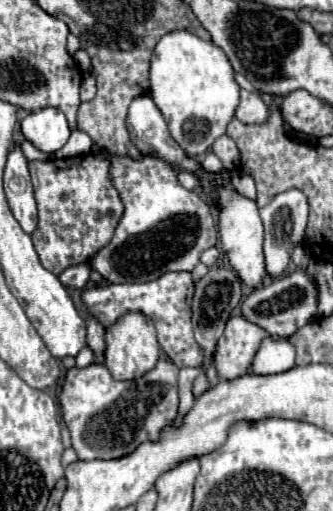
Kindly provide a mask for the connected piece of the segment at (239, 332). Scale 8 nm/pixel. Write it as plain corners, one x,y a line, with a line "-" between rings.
241,315
231,317
213,355
213,365
219,377
237,379
241,375
247,375
261,341
267,337
267,331
255,327
253,323
247,323
247,319
243,319

